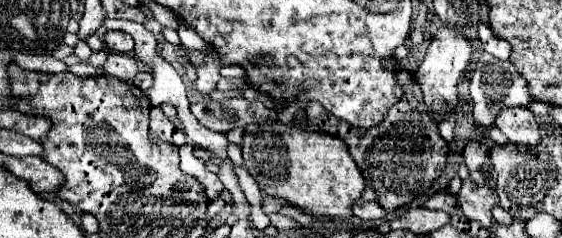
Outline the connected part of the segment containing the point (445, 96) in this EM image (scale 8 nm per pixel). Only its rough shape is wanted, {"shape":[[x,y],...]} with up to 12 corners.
{"shape":[[442,25],[414,75],[442,121],[458,103],[472,41]]}

